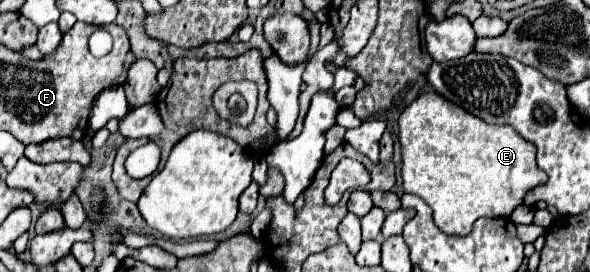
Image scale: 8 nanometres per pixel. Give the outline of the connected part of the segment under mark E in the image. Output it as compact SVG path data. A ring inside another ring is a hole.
M421 93L399 117L399 141L403 155L403 189L419 195L433 209L435 225L449 235L467 235L481 217L509 217L525 195L545 183L545 173L535 163L535 147L509 125L489 125L469 115L459 105L447 103L439 93Z

